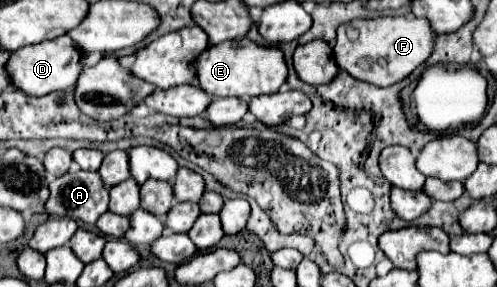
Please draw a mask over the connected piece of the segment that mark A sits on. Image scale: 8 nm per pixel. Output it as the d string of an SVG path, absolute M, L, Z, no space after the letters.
M69 171L63 177L57 177L49 183L51 197L47 201L47 213L57 217L73 217L75 221L83 221L89 225L95 225L95 221L107 211L109 205L109 189L101 181L99 173L93 171Z

